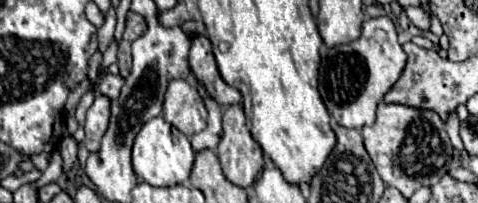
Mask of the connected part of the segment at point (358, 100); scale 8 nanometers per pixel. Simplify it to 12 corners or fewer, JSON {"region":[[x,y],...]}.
{"region":[[393,20],[331,48],[319,92],[345,128],[371,126],[407,54]]}

